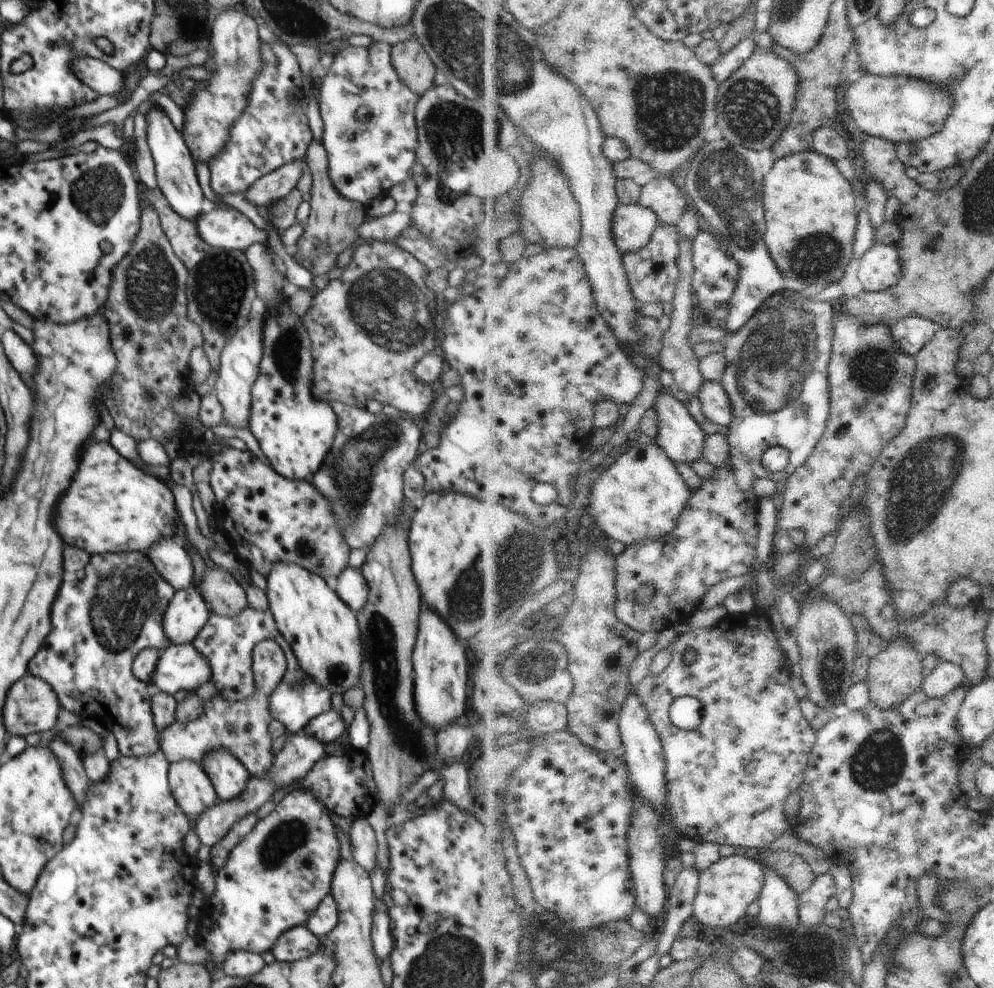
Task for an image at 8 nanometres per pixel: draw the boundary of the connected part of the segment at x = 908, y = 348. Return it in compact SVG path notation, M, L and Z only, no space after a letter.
M910 316L893 328L894 340L902 352L917 357L940 327L924 316Z

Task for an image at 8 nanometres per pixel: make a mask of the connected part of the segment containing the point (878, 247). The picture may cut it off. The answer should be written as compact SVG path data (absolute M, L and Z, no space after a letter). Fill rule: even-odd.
M875 243L861 258L858 276L868 292L898 286L904 278L904 260L897 245Z

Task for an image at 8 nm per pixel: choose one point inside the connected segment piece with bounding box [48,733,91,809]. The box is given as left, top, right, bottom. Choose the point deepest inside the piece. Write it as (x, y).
(71, 764)

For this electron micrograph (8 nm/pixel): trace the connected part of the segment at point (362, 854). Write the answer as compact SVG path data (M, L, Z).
M355 819L350 828L350 846L352 856L366 871L371 871L376 866L376 836L367 819Z

